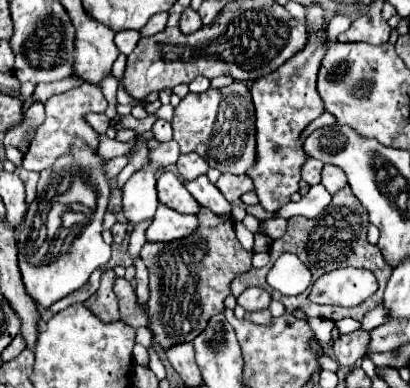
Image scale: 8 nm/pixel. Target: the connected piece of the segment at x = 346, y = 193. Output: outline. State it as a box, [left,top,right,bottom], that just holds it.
[269,187,391,311]

